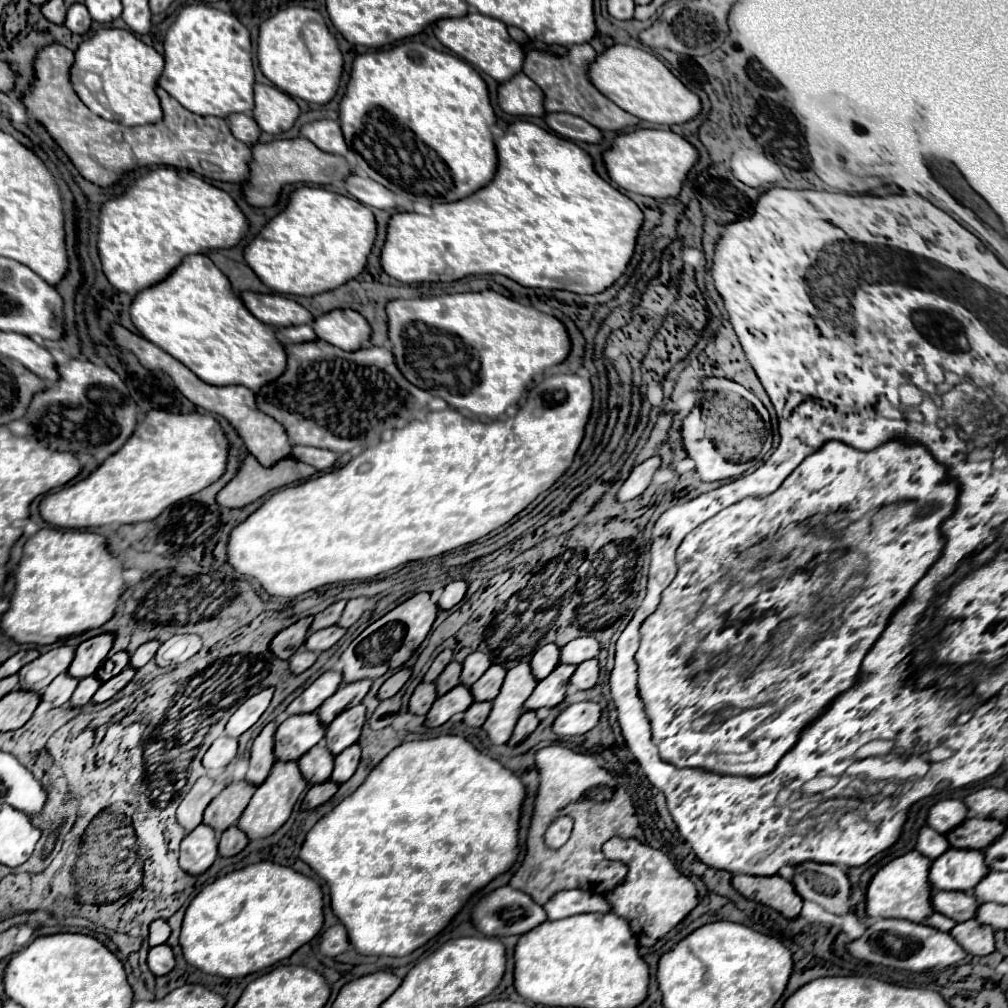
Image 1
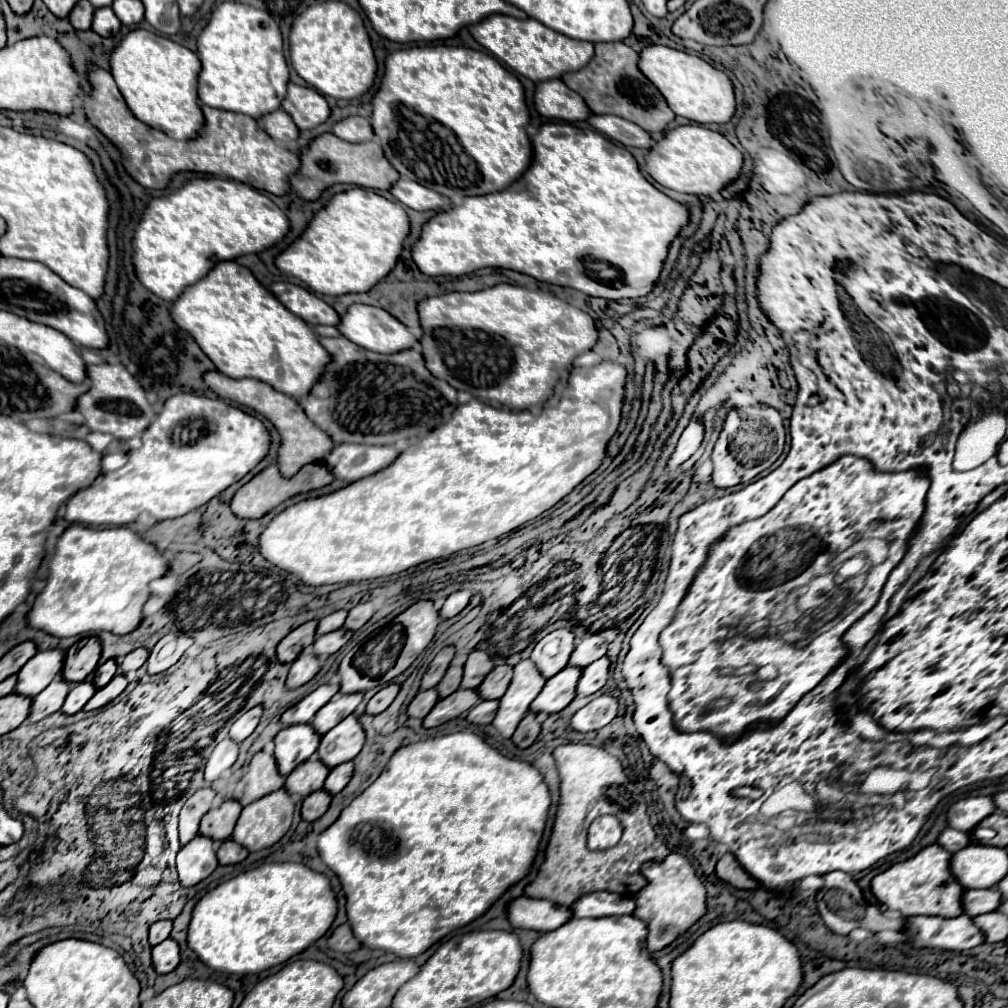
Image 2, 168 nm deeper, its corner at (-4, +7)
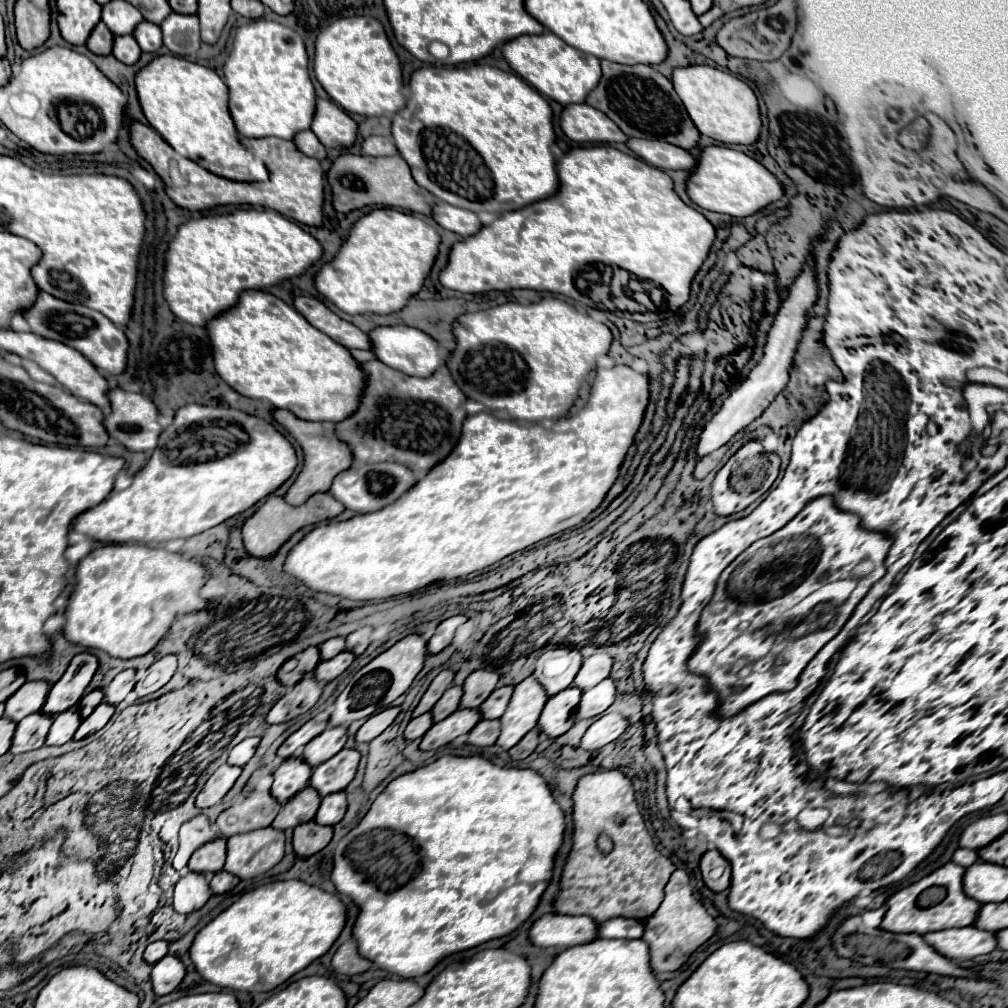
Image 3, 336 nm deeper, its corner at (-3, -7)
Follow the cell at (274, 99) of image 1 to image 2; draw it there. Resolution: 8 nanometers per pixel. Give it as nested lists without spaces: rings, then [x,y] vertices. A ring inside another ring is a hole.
[[[288,84],[286,98],[282,100],[282,110],[300,130],[316,128],[330,114],[328,102],[320,92],[298,84]]]

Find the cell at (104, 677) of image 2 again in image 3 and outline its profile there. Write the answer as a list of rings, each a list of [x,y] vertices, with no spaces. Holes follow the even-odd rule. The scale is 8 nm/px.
[[[93,690],[93,692],[89,692],[87,696],[83,696],[83,700],[81,700],[79,706],[77,706],[79,716],[81,716],[81,718],[87,718],[87,716],[99,706],[101,700],[103,700],[103,692],[101,692],[101,690]]]

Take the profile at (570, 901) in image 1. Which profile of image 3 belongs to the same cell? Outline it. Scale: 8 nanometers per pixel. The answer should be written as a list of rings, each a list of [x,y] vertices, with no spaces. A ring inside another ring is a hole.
[[[613,918],[613,920],[607,920],[599,926],[599,936],[601,938],[633,940],[633,938],[641,938],[643,932],[645,932],[645,922],[625,920],[625,918]]]

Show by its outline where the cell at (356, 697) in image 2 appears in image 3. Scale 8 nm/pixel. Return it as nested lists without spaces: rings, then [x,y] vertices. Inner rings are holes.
[[[327,728],[325,732],[321,732],[321,736],[317,736],[317,740],[313,740],[313,744],[307,744],[303,748],[303,760],[315,768],[323,762],[327,762],[329,758],[333,758],[347,742],[347,728]]]

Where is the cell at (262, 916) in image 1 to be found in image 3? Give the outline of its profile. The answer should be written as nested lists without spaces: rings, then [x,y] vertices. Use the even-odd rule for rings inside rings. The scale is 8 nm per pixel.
[[[301,880],[263,884],[243,894],[193,940],[191,960],[211,984],[229,990],[271,992],[321,958],[339,938],[347,908],[335,896]]]

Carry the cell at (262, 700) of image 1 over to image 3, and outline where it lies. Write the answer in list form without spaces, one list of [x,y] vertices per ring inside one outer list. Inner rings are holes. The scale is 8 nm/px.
[[[245,738],[243,742],[239,742],[239,744],[231,750],[231,754],[229,754],[229,758],[227,758],[227,764],[231,764],[231,766],[241,766],[241,768],[243,768],[243,766],[253,758],[257,744],[259,744],[257,738]]]

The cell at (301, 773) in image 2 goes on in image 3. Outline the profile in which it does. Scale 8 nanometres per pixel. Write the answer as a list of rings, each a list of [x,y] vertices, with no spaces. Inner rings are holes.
[[[307,786],[281,808],[281,812],[271,822],[271,826],[275,830],[289,830],[299,824],[305,824],[305,822],[313,820],[315,812],[319,808],[319,802],[321,802],[319,794],[311,786]]]

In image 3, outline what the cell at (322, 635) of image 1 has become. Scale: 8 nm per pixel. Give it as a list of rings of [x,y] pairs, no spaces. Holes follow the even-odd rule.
[[[341,652],[341,656],[335,656],[333,660],[321,660],[321,664],[315,668],[315,678],[321,682],[331,682],[343,674],[353,664],[353,660],[355,656],[351,652]]]

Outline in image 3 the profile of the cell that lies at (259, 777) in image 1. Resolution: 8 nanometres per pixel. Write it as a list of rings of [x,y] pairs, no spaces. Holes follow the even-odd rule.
[[[255,792],[245,802],[235,804],[221,812],[215,824],[221,836],[229,838],[233,834],[267,828],[279,810],[281,810],[279,802],[275,802],[269,792]]]

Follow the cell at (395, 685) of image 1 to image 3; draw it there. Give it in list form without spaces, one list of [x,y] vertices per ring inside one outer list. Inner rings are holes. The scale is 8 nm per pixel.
[[[391,706],[391,708],[385,708],[385,710],[381,710],[381,712],[377,712],[375,716],[371,716],[371,718],[357,730],[355,742],[371,742],[373,738],[377,738],[383,730],[387,730],[387,728],[393,724],[393,720],[397,718],[399,710],[401,710],[401,708]]]

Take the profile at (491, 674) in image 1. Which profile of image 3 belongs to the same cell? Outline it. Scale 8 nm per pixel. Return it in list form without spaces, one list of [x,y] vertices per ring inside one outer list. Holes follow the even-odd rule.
[[[501,686],[497,688],[481,706],[479,706],[479,712],[485,720],[493,720],[493,718],[499,718],[505,710],[507,710],[507,704],[511,700],[511,694],[513,694],[513,688],[511,686]]]

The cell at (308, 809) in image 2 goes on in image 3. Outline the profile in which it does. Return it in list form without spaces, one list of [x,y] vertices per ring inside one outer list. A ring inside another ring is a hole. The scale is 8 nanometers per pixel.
[[[313,820],[295,828],[293,832],[293,850],[299,858],[309,858],[323,850],[333,836],[331,826],[319,826]]]

